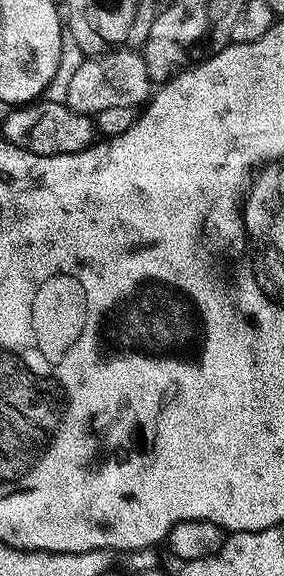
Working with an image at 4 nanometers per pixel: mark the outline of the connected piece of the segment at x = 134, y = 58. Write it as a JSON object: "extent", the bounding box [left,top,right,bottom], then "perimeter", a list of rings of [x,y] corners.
{"extent":[64,49,151,117],"perimeter":[[[122,49],[119,51],[108,51],[105,55],[96,57],[85,57],[80,60],[82,63],[74,66],[73,76],[70,85],[67,86],[67,93],[64,102],[72,111],[78,115],[96,117],[103,109],[112,109],[119,105],[140,108],[150,98],[151,80],[145,65],[145,56],[137,49]]]}

